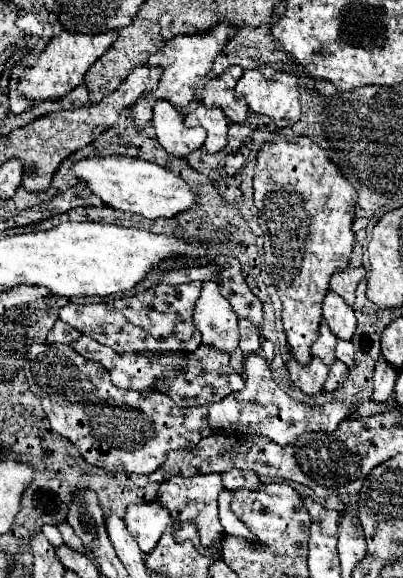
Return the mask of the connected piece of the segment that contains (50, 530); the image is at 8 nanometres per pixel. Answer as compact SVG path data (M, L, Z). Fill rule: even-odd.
M46 523L46 525L42 525L42 533L46 535L46 539L54 545L54 547L60 547L64 541L62 541L62 537L60 537L60 531L56 529L56 525L50 525L50 523Z

